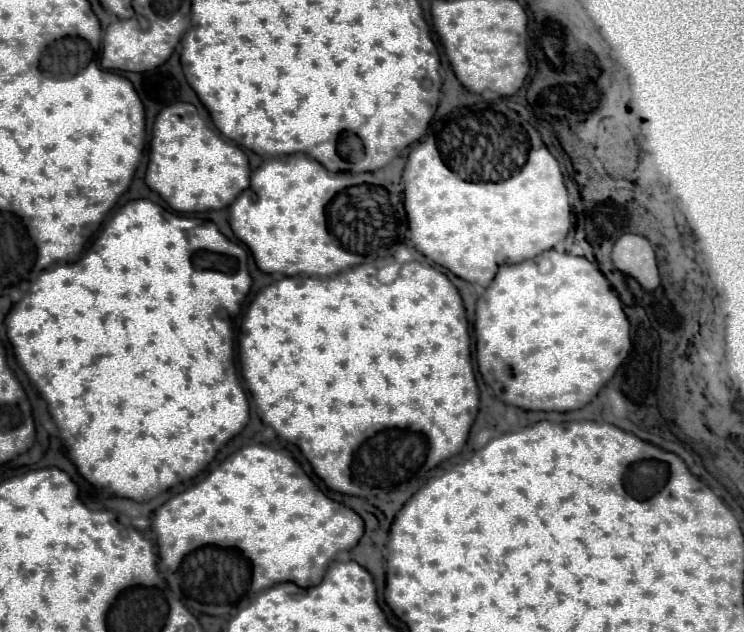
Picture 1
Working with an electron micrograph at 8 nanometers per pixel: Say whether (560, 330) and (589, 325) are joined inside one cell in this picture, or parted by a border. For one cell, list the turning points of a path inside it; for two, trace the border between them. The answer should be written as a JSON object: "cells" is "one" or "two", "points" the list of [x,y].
{"cells":"one","points":[[574,327]]}

